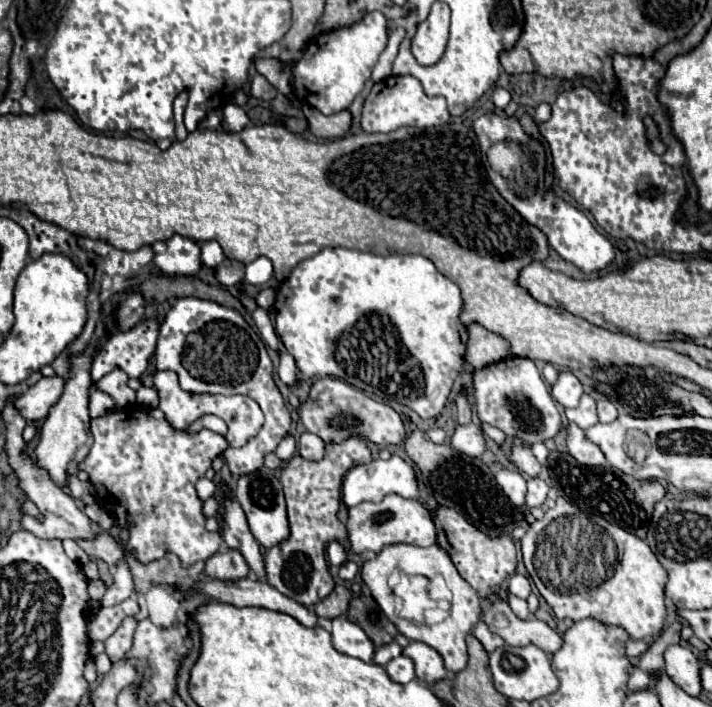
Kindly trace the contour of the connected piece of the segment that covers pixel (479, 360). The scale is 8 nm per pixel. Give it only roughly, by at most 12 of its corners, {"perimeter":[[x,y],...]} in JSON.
{"perimeter":[[469,325],[465,361],[475,369],[509,355],[500,335]]}

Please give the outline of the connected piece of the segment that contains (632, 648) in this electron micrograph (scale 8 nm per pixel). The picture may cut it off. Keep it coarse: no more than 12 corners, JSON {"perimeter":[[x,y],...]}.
{"perimeter":[[627,641],[627,657],[639,657],[647,651],[645,641]]}

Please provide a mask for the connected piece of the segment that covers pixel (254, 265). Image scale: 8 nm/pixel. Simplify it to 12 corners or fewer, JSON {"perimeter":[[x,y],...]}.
{"perimeter":[[267,257],[245,265],[243,283],[265,285],[273,277]]}

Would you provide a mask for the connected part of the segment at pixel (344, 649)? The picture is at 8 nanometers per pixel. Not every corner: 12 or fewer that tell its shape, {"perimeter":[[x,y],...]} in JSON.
{"perimeter":[[333,619],[333,647],[365,663],[375,645],[359,625]]}

